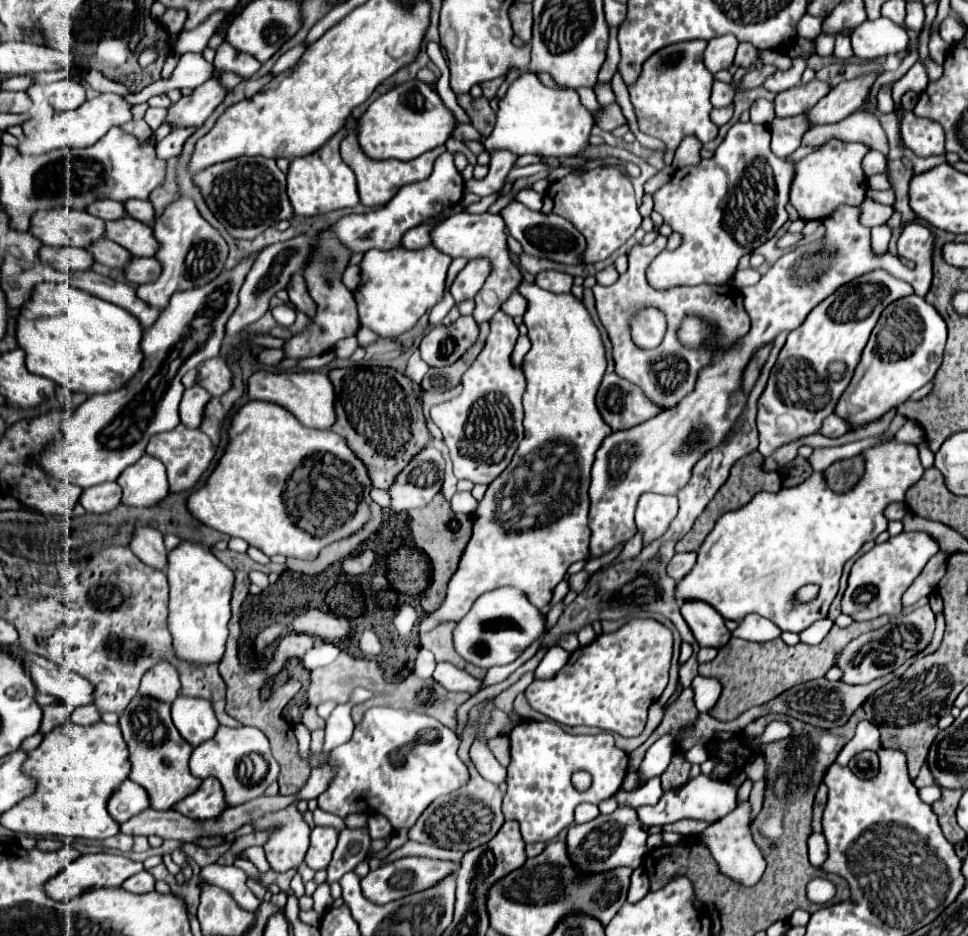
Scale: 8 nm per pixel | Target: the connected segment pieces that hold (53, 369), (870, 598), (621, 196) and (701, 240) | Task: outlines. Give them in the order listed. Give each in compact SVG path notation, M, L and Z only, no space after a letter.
M40 284L40 288L36 288L36 292L32 294L32 300L28 300L28 304L24 304L24 308L20 310L16 336L20 348L24 348L26 352L28 370L32 374L54 380L70 392L116 392L140 370L140 364L144 360L144 354L140 350L144 328L140 326L140 322L130 312L124 312L124 308L80 292L70 284Z
M902 532L884 544L876 544L870 552L862 554L850 572L848 588L842 596L842 612L856 622L872 620L878 616L900 616L902 594L912 580L922 572L930 556L938 550L938 542L926 532Z
M598 166L594 170L588 170L584 176L568 174L562 180L550 184L544 196L542 212L564 216L584 234L588 242L588 256L584 258L586 264L606 260L614 250L626 244L626 240L642 222L632 182L628 174L620 172L614 166Z
M736 122L726 138L722 140L722 144L716 148L714 152L714 158L710 160L702 160L698 166L684 166L680 170L674 172L674 176L670 178L670 182L666 182L658 192L654 192L654 210L658 214L662 214L664 222L672 226L672 230L680 232L682 234L682 246L678 250L662 251L650 264L648 268L648 282L654 284L654 288L658 290L666 290L666 288L674 288L674 286L696 286L696 284L726 284L734 272L736 272L736 266L738 266L738 260L744 256L744 254L752 254L758 246L762 246L764 242L768 242L770 238L774 238L774 234L784 226L784 222L788 222L788 212L786 212L786 202L788 202L788 188L790 188L790 182L792 182L792 172L794 172L794 164L778 158L772 154L770 150L770 130L762 124L754 124L754 122Z

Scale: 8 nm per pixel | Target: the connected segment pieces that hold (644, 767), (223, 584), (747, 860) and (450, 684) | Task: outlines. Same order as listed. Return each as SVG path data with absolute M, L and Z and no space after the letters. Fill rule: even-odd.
M664 736L660 740L656 740L648 750L646 750L646 756L638 768L638 784L634 790L638 790L640 786L644 786L650 778L662 774L668 764L670 764L670 758L672 758L672 752L674 752L674 738L672 736Z
M184 540L168 552L166 574L170 582L168 628L174 638L176 654L188 662L220 662L228 638L234 572L224 566L202 542Z
M748 800L740 802L738 808L734 812L730 812L724 820L718 820L716 824L708 826L704 832L698 834L700 840L706 844L706 848L710 850L712 858L718 862L720 870L742 884L756 884L766 869L766 865L760 865L762 854L754 844L754 838L750 832L750 824L752 824L750 812L752 812L750 802Z
M440 664L433 673L433 678L451 692L470 692L475 694L481 690L482 680L475 679L465 670L452 668L448 664ZM442 670L442 674L440 674Z

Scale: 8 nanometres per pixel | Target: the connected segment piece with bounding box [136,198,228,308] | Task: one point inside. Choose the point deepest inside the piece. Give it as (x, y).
(191, 251)

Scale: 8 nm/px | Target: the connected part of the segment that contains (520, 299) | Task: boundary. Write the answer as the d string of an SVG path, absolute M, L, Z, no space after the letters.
M514 292L502 306L502 310L508 314L508 316L522 316L526 312L526 298L518 292Z

